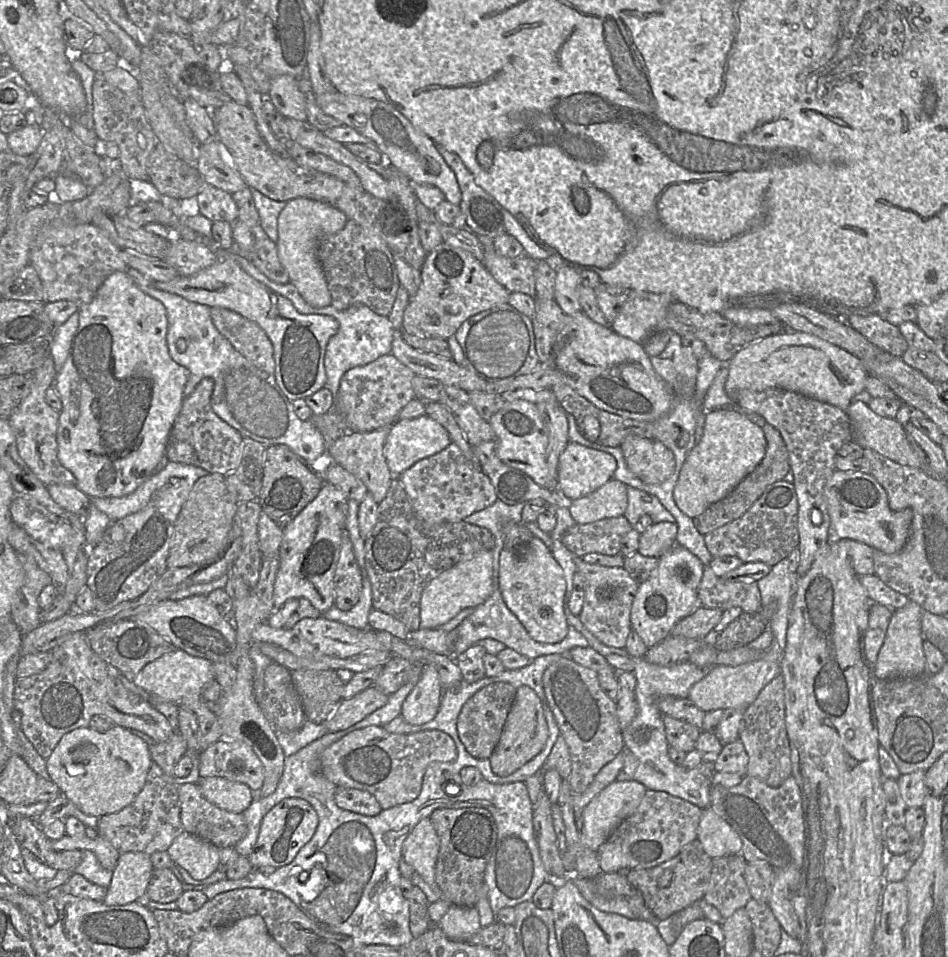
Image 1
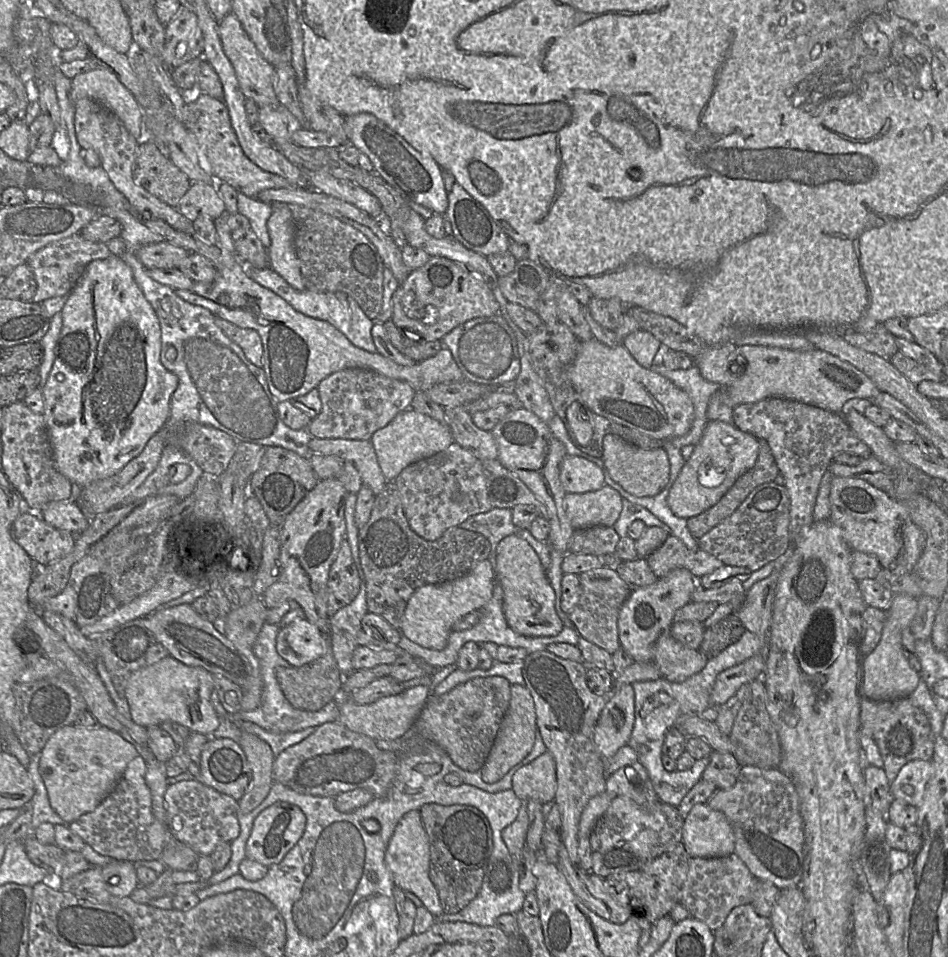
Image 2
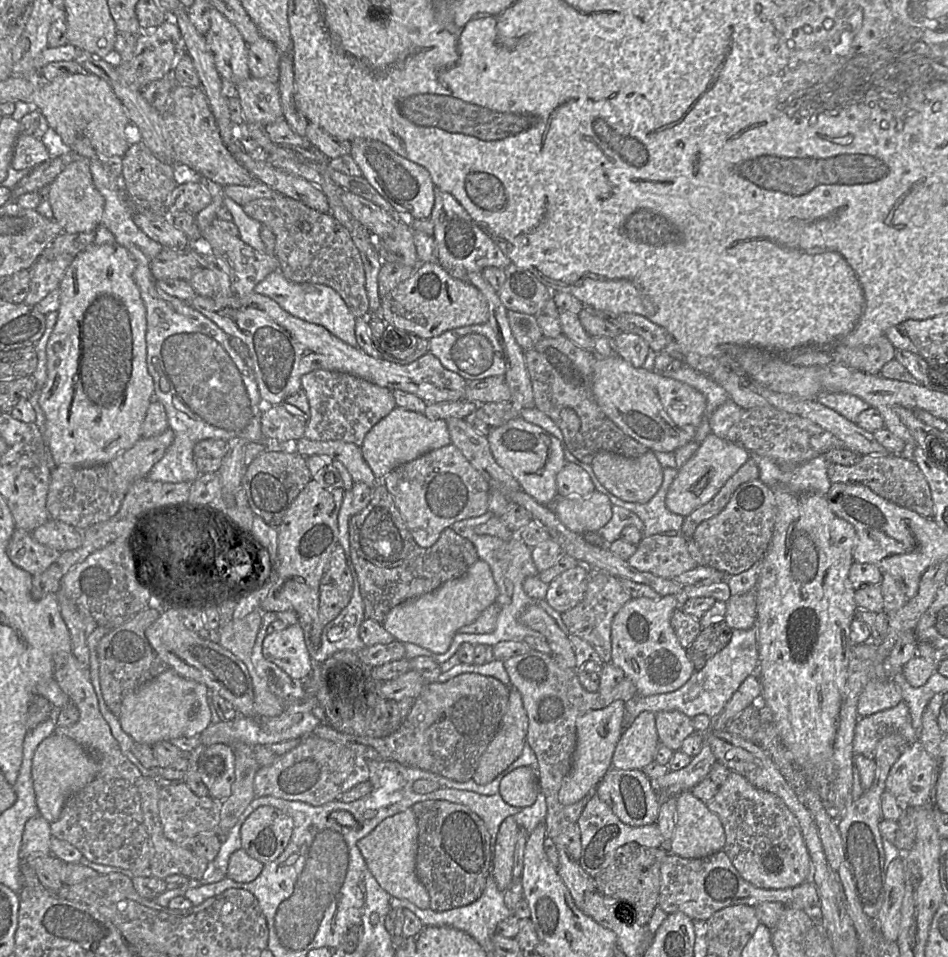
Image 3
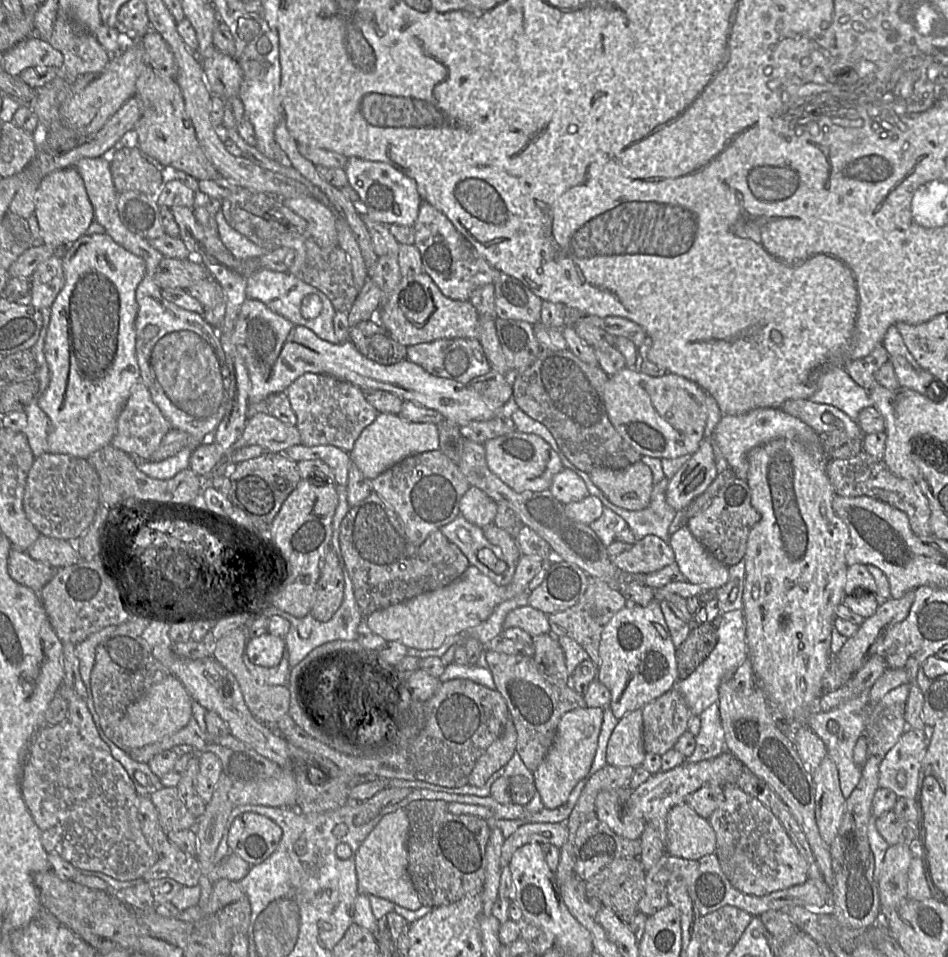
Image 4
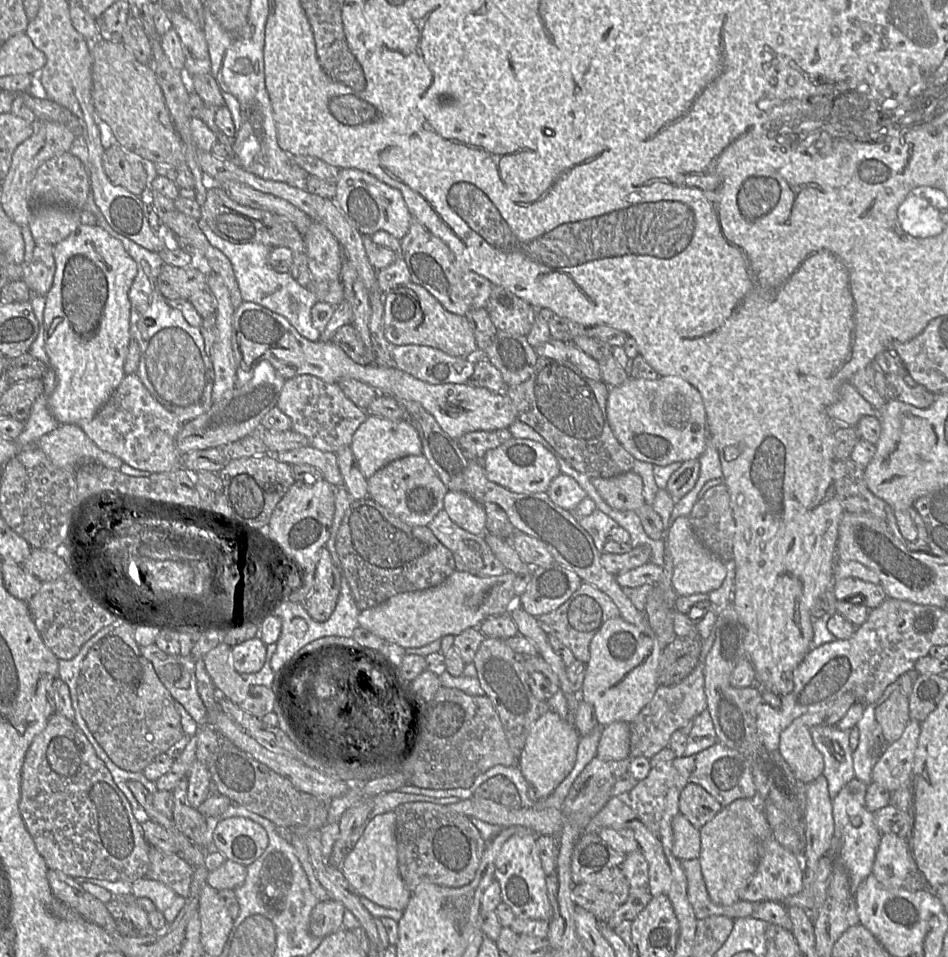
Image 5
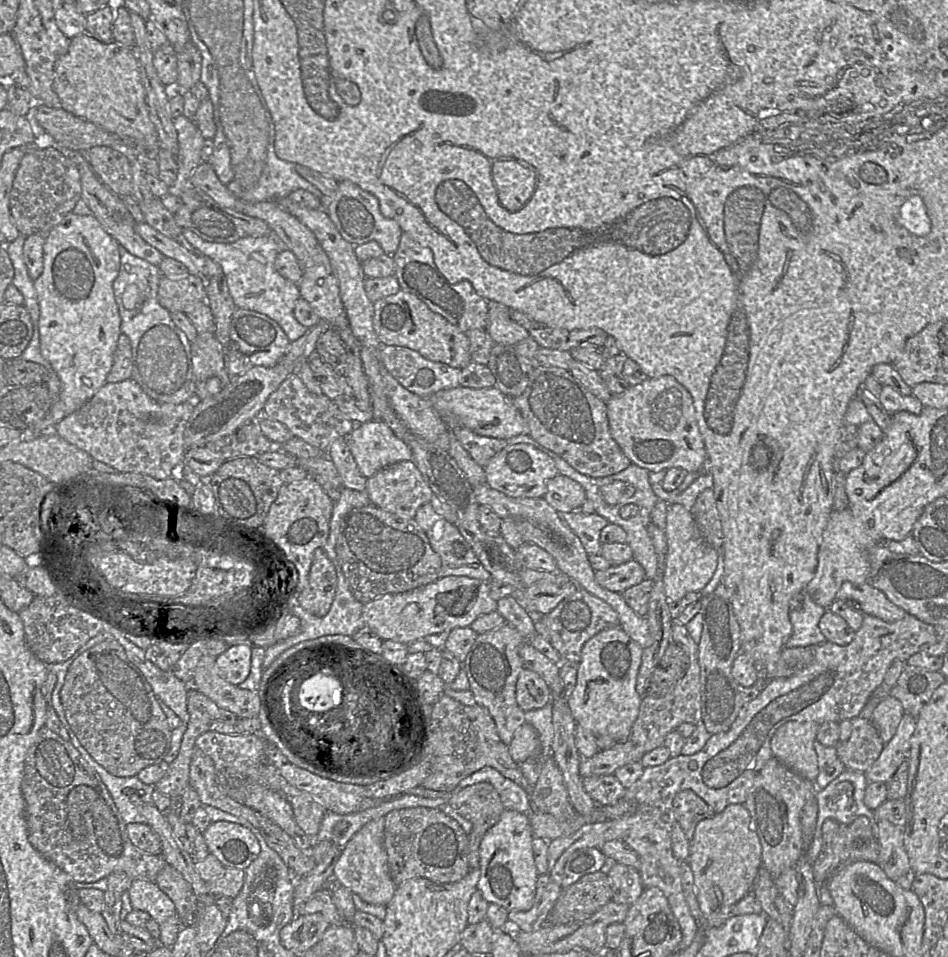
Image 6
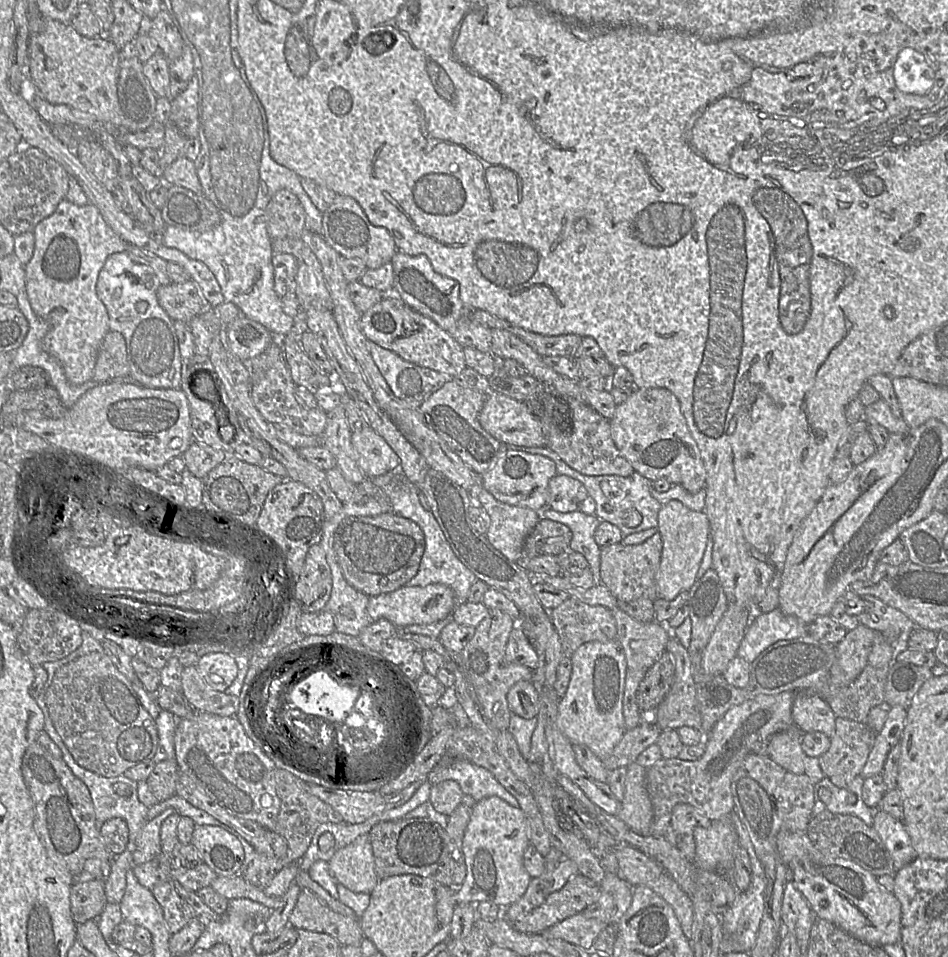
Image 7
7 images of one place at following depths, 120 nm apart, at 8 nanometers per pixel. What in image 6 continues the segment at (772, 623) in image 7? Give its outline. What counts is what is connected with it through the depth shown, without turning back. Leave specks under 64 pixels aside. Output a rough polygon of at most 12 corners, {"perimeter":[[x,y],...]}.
{"perimeter":[[805,590],[790,601],[792,633],[785,647],[827,641],[819,621],[827,610]]}

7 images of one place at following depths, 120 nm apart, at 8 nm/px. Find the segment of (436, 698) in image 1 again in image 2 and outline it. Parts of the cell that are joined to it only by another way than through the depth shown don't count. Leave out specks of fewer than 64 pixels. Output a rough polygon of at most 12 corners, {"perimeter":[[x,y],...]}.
{"perimeter":[[418,685],[359,705],[339,700],[338,720],[376,742],[401,738],[432,689]]}

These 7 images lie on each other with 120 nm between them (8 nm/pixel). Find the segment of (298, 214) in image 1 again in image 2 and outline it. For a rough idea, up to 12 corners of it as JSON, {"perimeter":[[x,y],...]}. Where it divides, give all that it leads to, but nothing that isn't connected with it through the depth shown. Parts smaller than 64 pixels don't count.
{"perimeter":[[286,203],[267,227],[270,267],[294,289],[307,290],[296,254],[296,225]]}

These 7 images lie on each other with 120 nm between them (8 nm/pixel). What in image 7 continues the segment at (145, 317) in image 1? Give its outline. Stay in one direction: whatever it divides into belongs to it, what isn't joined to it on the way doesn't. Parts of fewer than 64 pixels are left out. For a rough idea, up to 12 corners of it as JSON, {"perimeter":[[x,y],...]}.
{"perimeter":[[67,198],[25,265],[44,349],[70,383],[93,379],[110,331],[96,293],[129,244]]}

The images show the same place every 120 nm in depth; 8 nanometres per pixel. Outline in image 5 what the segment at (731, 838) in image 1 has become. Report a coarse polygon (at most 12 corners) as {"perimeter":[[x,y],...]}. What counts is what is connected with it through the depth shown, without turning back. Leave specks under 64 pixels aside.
{"perimeter":[[678,813],[672,820],[672,853],[698,859],[700,830]]}

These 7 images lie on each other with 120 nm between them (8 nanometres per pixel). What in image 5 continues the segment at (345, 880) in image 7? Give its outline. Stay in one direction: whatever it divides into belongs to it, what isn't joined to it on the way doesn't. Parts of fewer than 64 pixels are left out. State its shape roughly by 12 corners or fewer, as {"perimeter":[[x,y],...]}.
{"perimeter":[[396,815],[374,817],[340,869],[360,897],[404,910]]}

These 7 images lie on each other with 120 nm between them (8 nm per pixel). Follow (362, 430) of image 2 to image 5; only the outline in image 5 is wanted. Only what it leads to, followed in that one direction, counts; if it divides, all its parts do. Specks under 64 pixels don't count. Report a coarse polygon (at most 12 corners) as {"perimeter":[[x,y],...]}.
{"perimeter":[[285,381],[277,405],[310,446],[350,446],[368,414],[337,383]]}

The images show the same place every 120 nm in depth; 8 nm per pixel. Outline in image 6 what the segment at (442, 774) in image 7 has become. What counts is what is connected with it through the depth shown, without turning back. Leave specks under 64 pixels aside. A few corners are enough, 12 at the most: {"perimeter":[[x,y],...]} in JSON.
{"perimeter":[[492,767],[464,778],[458,788],[487,782],[505,809],[531,811],[529,794]]}

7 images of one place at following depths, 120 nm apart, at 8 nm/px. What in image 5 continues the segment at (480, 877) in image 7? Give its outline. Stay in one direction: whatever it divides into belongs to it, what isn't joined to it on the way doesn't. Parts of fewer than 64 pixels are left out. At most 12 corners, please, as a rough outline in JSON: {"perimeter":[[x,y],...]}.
{"perimeter":[[535,834],[511,836],[494,881],[516,917],[550,921]]}

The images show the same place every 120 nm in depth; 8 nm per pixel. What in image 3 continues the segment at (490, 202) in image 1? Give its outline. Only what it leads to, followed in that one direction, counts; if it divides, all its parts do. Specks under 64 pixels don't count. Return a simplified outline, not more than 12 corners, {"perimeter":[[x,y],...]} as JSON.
{"perimeter":[[435,189],[435,261],[453,277],[511,264],[450,193]]}

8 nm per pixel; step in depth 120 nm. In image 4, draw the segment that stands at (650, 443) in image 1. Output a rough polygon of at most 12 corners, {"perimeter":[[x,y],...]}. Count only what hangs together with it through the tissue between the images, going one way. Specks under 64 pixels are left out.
{"perimeter":[[649,466],[595,468],[593,484],[617,507],[645,509]]}

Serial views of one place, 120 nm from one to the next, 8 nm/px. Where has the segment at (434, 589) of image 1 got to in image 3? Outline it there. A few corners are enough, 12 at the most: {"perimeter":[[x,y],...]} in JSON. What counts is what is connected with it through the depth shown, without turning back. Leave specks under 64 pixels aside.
{"perimeter":[[478,560],[460,578],[392,608],[395,640],[446,652],[495,603]]}

